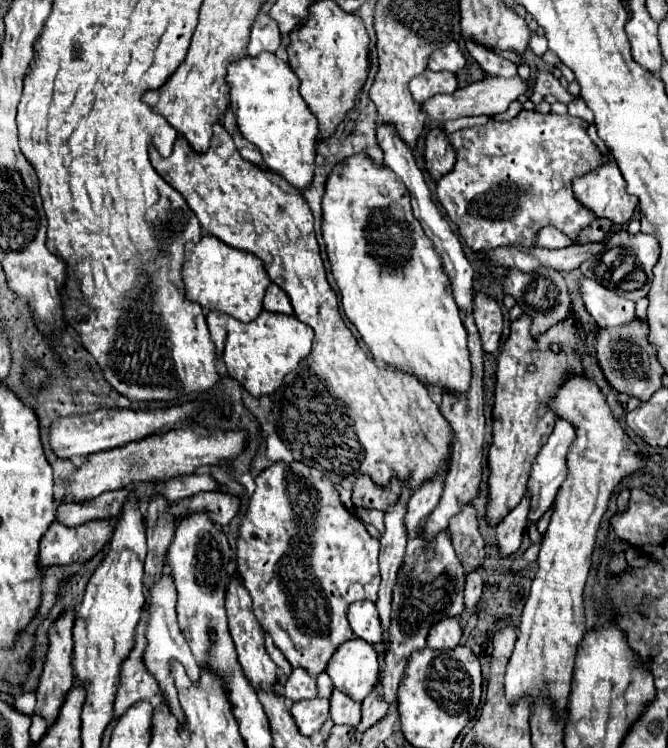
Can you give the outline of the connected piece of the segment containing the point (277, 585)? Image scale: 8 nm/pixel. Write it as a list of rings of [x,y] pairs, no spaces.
[[[276,462],[272,466],[268,466],[266,470],[262,470],[256,476],[256,490],[250,496],[250,504],[248,504],[248,512],[246,518],[240,524],[240,538],[238,538],[238,552],[236,552],[236,560],[238,560],[238,570],[240,576],[244,580],[244,586],[248,588],[252,602],[254,602],[254,614],[260,620],[260,626],[272,636],[274,644],[284,652],[284,656],[288,658],[288,662],[296,668],[306,668],[314,678],[324,672],[324,668],[328,666],[328,660],[332,658],[332,654],[336,652],[338,646],[342,646],[344,642],[348,642],[352,638],[352,630],[348,626],[346,620],[346,612],[348,606],[356,600],[376,600],[378,594],[378,586],[380,586],[380,572],[378,572],[378,554],[380,554],[380,542],[378,538],[370,536],[368,530],[364,528],[364,524],[350,514],[344,504],[340,502],[338,490],[332,482],[326,480],[314,480],[310,474],[310,468],[302,462]]]

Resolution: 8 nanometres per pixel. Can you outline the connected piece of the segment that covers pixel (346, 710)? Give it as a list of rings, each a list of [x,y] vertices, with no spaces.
[[[334,690],[330,696],[330,716],[334,724],[346,724],[356,728],[362,716],[362,704],[352,702],[352,698],[348,698],[344,692]]]

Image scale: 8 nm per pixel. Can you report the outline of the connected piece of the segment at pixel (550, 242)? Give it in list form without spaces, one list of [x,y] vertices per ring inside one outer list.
[[[544,228],[540,230],[540,234],[536,234],[536,242],[534,246],[542,246],[542,248],[566,248],[568,244],[572,244],[566,234],[562,234],[556,228]]]

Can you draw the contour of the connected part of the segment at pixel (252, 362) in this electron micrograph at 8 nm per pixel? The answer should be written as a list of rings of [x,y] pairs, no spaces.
[[[210,310],[208,312],[208,326],[224,326],[226,328],[226,348],[224,348],[224,362],[228,368],[228,374],[232,378],[236,378],[252,396],[260,398],[262,394],[272,394],[284,380],[286,374],[290,374],[302,358],[308,356],[310,346],[312,346],[312,338],[314,338],[314,330],[300,322],[294,314],[272,314],[268,310],[264,310],[256,320],[252,320],[250,324],[242,324],[240,320],[232,318],[232,316],[224,316],[218,310]]]

